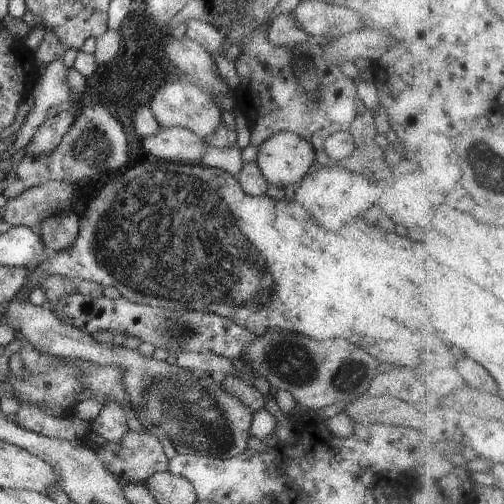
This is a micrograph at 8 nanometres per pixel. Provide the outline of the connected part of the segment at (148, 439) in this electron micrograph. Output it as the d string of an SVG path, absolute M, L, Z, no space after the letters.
M128 431L120 442L108 441L106 445L96 449L98 458L104 464L104 468L121 482L144 483L147 478L156 472L166 471L169 467L169 459L166 457L160 439L144 431Z

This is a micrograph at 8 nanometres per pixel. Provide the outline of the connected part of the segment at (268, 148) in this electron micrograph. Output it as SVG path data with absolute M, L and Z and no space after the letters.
M276 132L258 147L257 165L269 184L286 188L300 183L316 158L314 147L300 134Z

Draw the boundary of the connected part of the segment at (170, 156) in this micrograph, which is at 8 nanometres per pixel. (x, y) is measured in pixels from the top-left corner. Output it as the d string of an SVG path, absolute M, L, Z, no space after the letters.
M178 126L160 128L158 134L142 139L142 146L146 146L146 152L158 160L182 164L199 164L206 152L204 139Z

